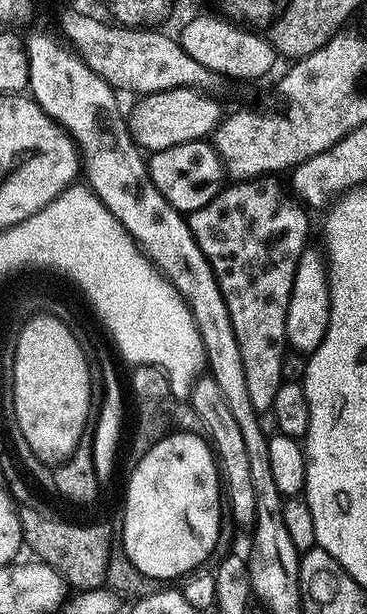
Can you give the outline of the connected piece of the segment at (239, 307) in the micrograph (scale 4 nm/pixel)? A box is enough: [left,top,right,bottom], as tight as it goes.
[188,177,310,413]

